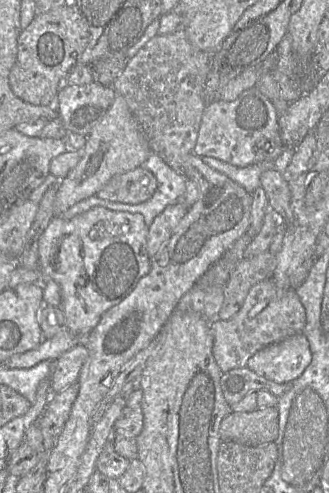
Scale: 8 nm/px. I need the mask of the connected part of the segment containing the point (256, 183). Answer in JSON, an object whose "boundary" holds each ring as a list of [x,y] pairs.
{"boundary":[[[203,156],[202,161],[242,186],[249,194],[260,187],[260,176],[265,170],[273,170],[273,162],[261,162],[237,167],[213,157]]]}

